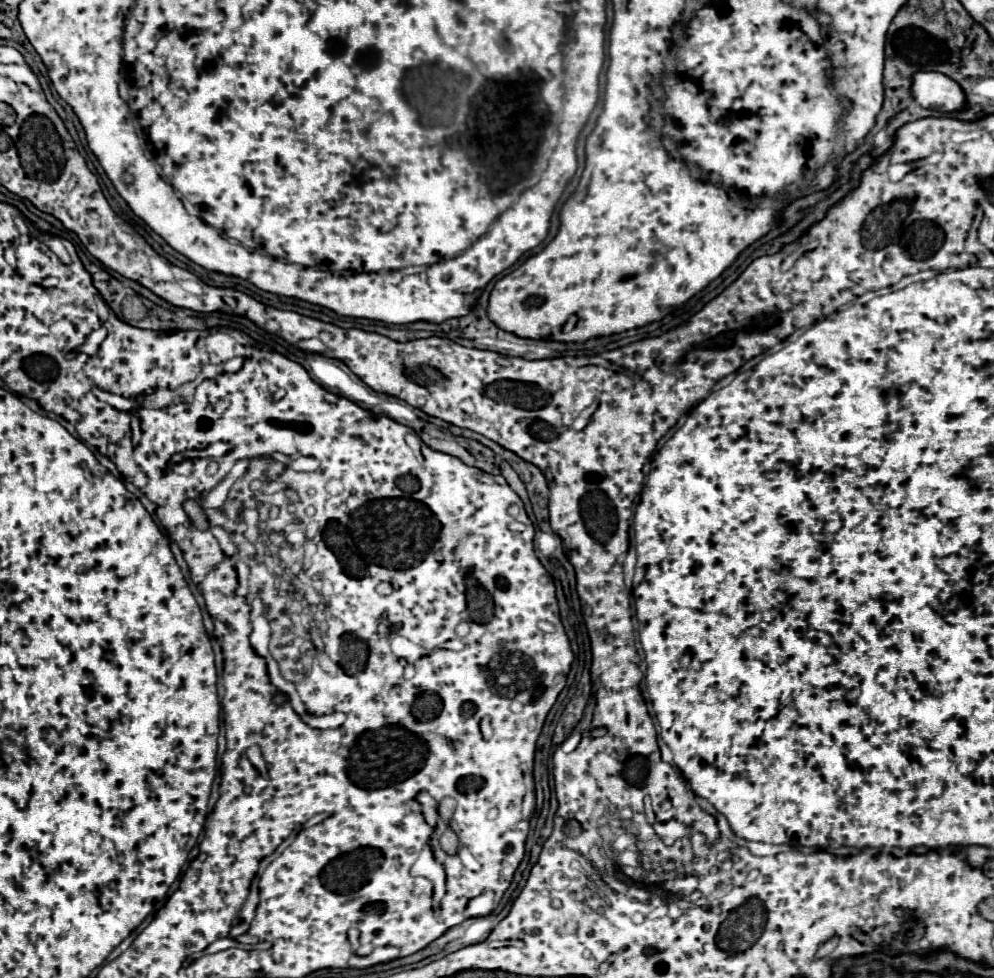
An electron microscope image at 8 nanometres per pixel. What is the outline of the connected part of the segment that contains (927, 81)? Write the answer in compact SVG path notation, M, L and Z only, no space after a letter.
M919 71L917 75L913 75L911 91L921 107L937 109L943 113L965 111L969 107L961 85L943 73Z

